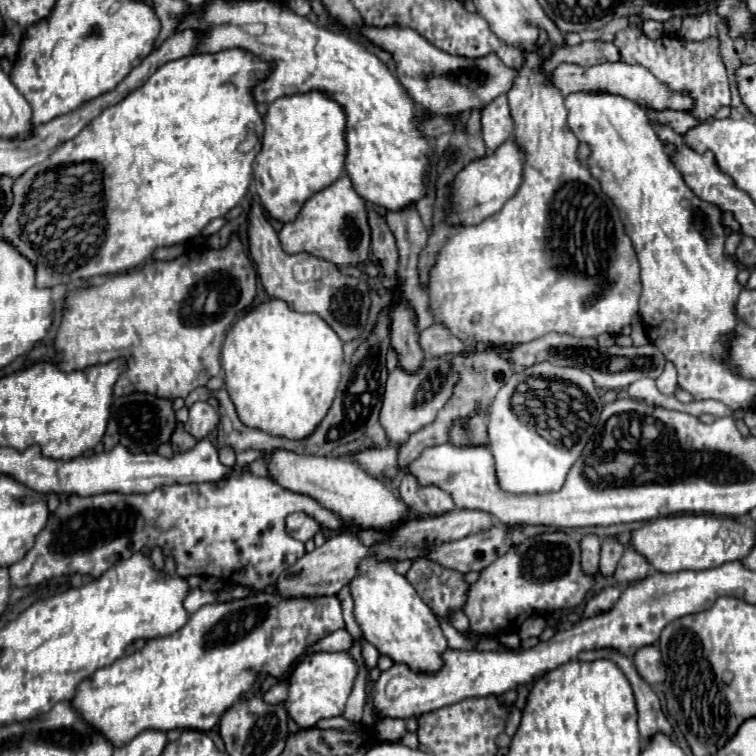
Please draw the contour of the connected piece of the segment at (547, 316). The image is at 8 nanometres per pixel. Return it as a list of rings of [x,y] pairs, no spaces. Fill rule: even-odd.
[[[540,31],[538,35],[538,49],[526,51],[522,49],[522,67],[518,69],[518,75],[514,79],[512,89],[506,93],[508,101],[510,101],[510,111],[512,111],[512,119],[514,119],[514,137],[518,137],[518,145],[522,147],[522,151],[526,153],[526,161],[524,161],[524,181],[518,189],[518,193],[502,207],[500,213],[484,219],[478,225],[470,225],[470,227],[462,227],[458,235],[450,237],[446,241],[446,245],[442,247],[434,269],[430,271],[430,285],[428,285],[428,295],[430,295],[430,309],[434,313],[434,319],[442,321],[454,335],[458,335],[462,341],[508,341],[508,343],[526,343],[532,341],[536,337],[542,337],[550,331],[556,333],[568,333],[568,335],[580,335],[580,337],[598,337],[600,333],[610,333],[616,335],[624,325],[630,325],[634,315],[638,313],[638,299],[640,299],[640,269],[638,269],[638,259],[634,259],[632,253],[632,241],[628,239],[628,235],[624,233],[624,225],[620,221],[620,215],[612,203],[612,199],[608,199],[608,195],[604,195],[598,179],[592,177],[590,167],[586,163],[582,163],[578,159],[578,139],[570,133],[570,129],[566,127],[566,107],[564,107],[564,97],[560,95],[560,89],[550,81],[550,73],[542,71],[544,69],[544,61],[552,57],[550,53],[540,51],[544,45],[548,43],[548,35],[546,31]]]

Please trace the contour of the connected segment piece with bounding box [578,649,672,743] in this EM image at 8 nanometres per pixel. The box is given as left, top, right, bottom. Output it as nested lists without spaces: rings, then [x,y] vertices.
[[[592,649],[592,651],[582,651],[578,655],[578,659],[582,661],[594,661],[594,659],[610,659],[614,661],[622,673],[626,675],[626,679],[632,685],[634,697],[636,697],[636,707],[638,707],[638,729],[640,729],[640,737],[642,743],[646,743],[656,731],[662,731],[666,735],[672,735],[672,727],[662,711],[660,699],[658,695],[652,691],[652,687],[638,675],[634,661],[626,655],[620,655],[620,651],[616,649]]]

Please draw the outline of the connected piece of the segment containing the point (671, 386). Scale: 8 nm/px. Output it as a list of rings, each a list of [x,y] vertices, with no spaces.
[[[668,361],[664,371],[666,371],[666,373],[664,373],[664,377],[660,377],[660,379],[656,381],[656,387],[658,387],[658,391],[664,393],[664,395],[674,395],[676,389],[678,389],[678,385],[676,385],[676,375],[674,375],[676,369],[674,369],[674,365]]]

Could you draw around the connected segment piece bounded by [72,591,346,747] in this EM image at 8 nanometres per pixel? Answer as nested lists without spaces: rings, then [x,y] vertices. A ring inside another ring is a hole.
[[[258,591],[244,599],[210,603],[192,613],[188,623],[176,633],[148,639],[140,651],[116,659],[116,663],[98,669],[90,679],[82,681],[72,699],[72,707],[76,707],[90,725],[102,731],[114,747],[130,743],[144,729],[210,731],[216,727],[222,713],[248,693],[262,675],[288,681],[296,659],[304,655],[308,647],[344,627],[346,623],[336,595],[288,599],[280,595],[280,591]]]

